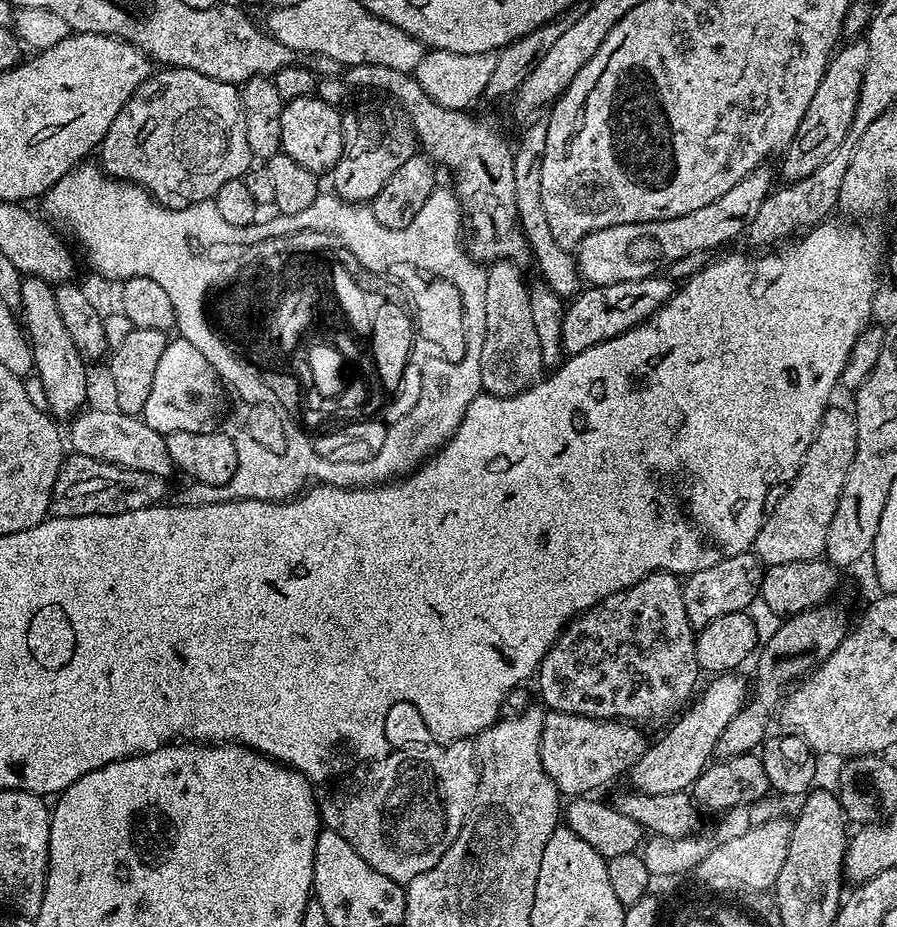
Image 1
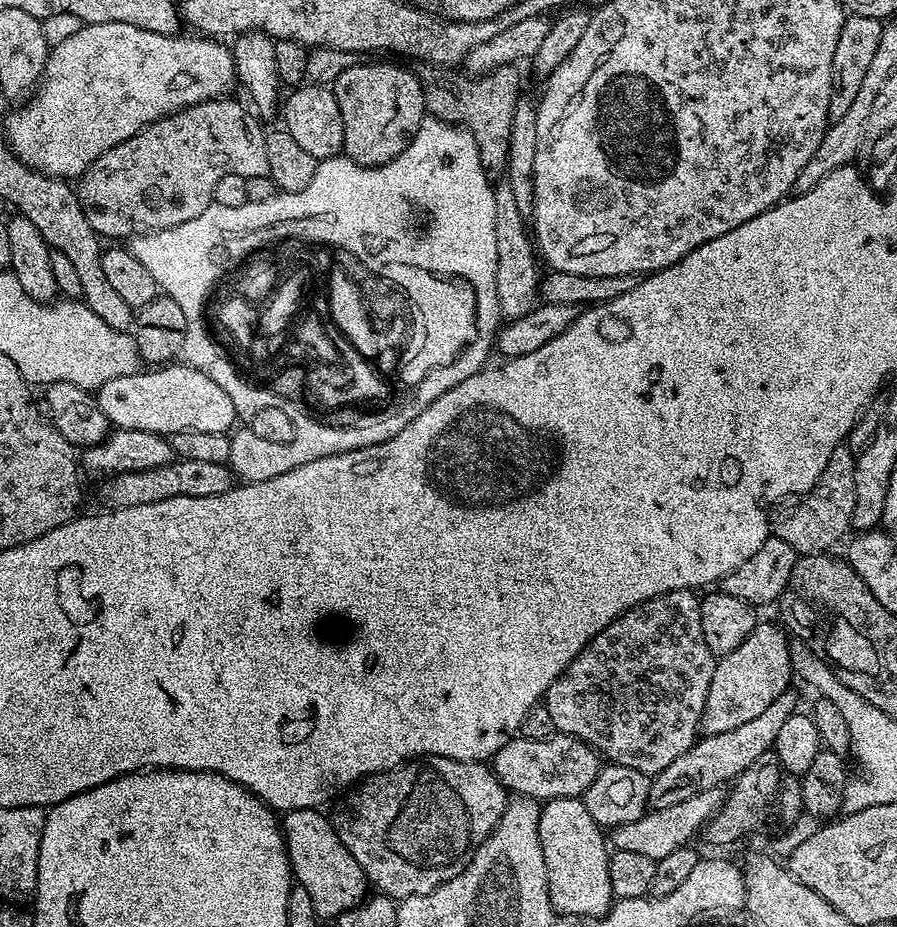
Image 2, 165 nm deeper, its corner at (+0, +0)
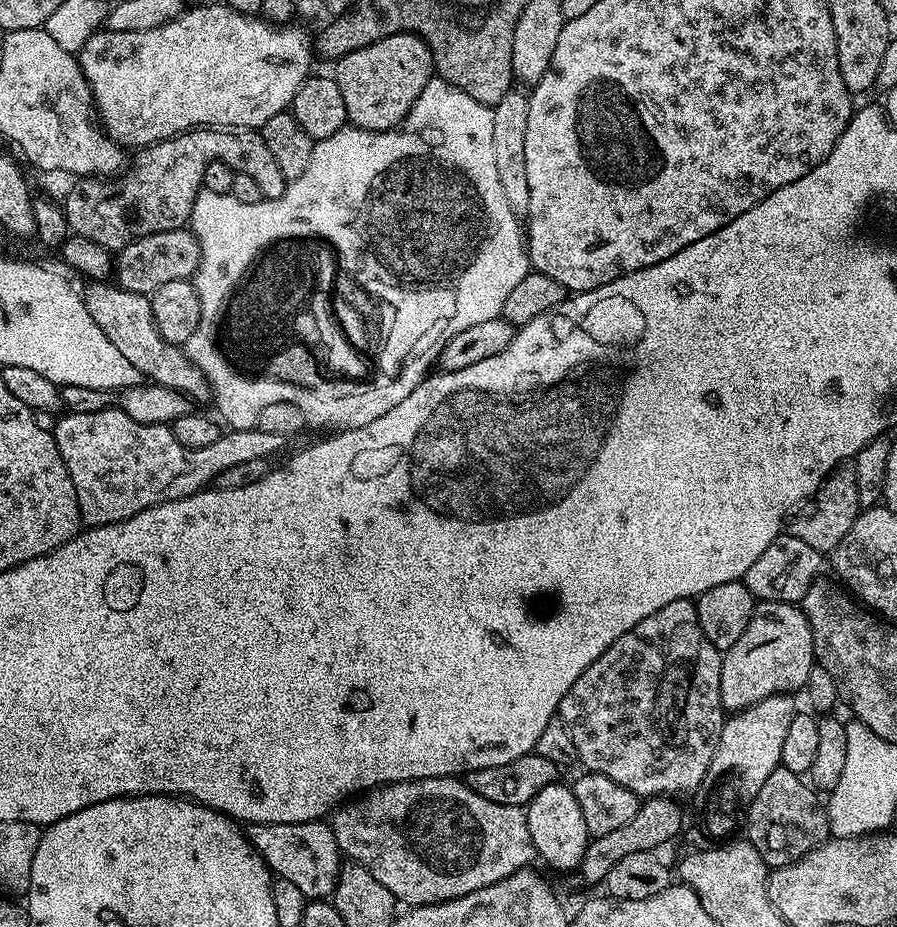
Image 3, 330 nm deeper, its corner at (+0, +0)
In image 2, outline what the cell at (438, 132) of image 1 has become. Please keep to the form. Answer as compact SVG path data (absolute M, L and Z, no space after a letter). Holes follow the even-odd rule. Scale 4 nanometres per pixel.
M420 64L415 67L416 76L423 87L425 111L437 120L448 123L463 124L476 139L478 155L482 158L482 166L485 172L495 174L503 173L508 166L508 151L510 150L510 130L514 118L514 106L520 101L522 89L520 89L520 71L515 64L506 64L501 68L495 68L492 72L483 74L469 74L456 68L443 65Z

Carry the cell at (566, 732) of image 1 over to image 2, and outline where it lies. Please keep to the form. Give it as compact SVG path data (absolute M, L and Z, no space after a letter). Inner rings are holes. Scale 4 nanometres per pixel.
M553 734L544 740L528 740L517 735L498 754L492 757L490 767L500 779L500 785L509 793L537 802L559 800L561 796L583 797L600 773L602 760L585 740L577 736Z

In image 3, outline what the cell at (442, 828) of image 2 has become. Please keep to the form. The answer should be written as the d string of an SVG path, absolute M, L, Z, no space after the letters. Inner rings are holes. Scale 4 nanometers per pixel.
M455 776L381 784L341 803L331 813L330 823L341 853L349 861L366 866L404 906L440 904L482 890L510 874L525 871L531 865L528 863L537 859L534 842L530 842L527 811L521 806L490 802Z

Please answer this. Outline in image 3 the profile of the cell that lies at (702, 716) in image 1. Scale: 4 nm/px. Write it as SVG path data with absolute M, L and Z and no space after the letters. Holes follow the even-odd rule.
M761 600L752 611L750 626L723 653L720 662L720 705L729 713L762 702L762 698L781 694L796 694L810 678L814 663L810 622L806 622L803 607L786 602Z

